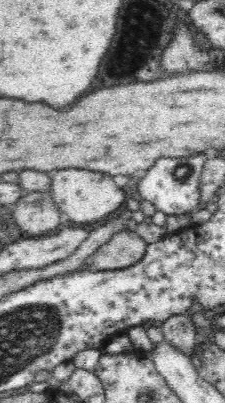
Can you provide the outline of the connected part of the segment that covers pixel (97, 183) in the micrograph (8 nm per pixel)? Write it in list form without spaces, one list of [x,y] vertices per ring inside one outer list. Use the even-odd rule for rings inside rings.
[[[59,169],[51,173],[50,196],[66,222],[77,225],[103,222],[127,199],[123,195],[124,190],[119,189],[118,185],[113,185],[114,181],[111,179],[113,178],[110,175],[87,169]]]

